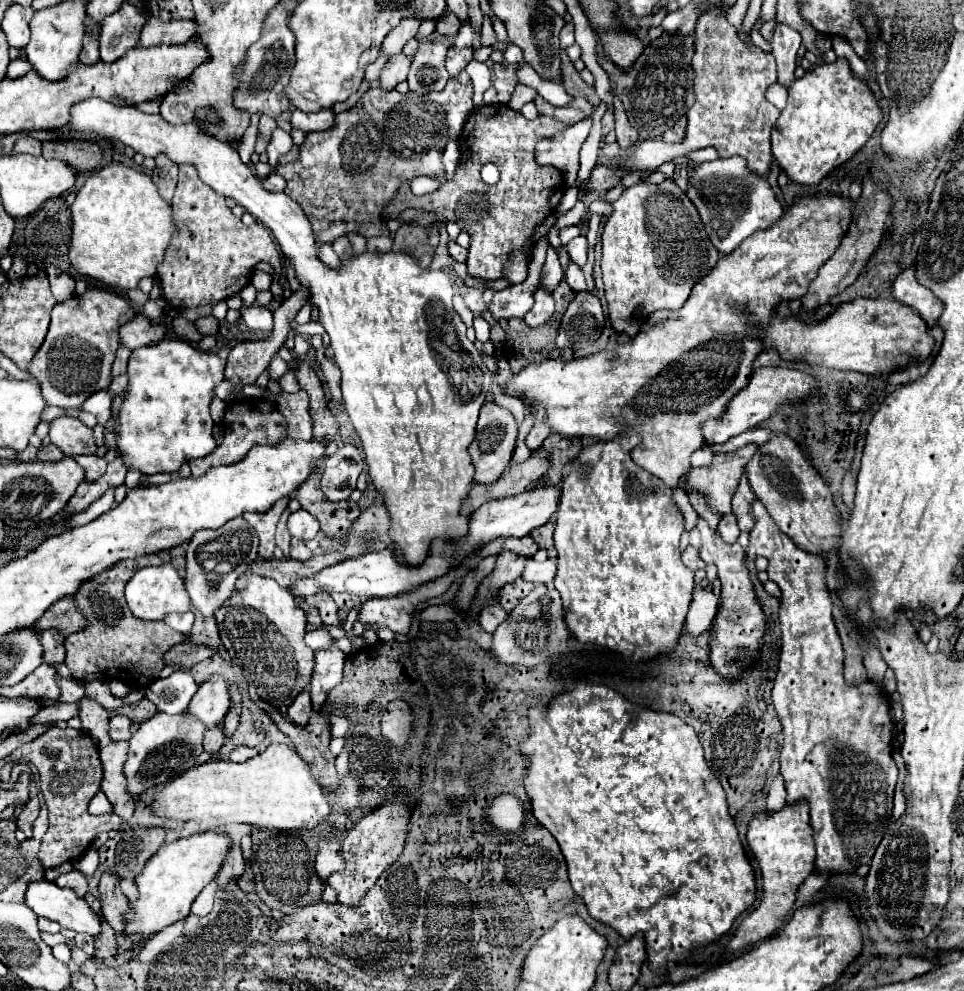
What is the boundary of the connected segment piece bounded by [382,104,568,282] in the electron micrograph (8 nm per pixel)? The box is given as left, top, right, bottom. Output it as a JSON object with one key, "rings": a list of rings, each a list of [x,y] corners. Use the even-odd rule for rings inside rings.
{"rings":[[[502,104],[484,106],[474,110],[464,126],[464,136],[460,136],[460,166],[452,180],[442,184],[436,192],[414,196],[410,184],[400,188],[396,200],[384,208],[386,218],[398,218],[406,208],[424,208],[436,212],[446,220],[456,222],[464,232],[470,234],[470,254],[466,260],[468,274],[482,278],[486,282],[506,276],[506,262],[516,250],[528,252],[532,246],[534,230],[540,226],[560,204],[564,196],[564,176],[556,166],[538,164],[532,150],[536,144],[548,136],[566,130],[568,124],[554,120],[552,116],[538,116],[536,120],[526,120],[520,112],[514,112]],[[482,162],[494,162],[500,168],[500,182],[486,186],[480,180]]]}

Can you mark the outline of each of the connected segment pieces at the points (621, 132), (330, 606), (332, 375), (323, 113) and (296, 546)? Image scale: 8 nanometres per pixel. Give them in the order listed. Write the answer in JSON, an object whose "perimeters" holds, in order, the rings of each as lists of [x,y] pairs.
{"perimeters":[[[[614,96],[614,116],[616,116],[616,138],[620,148],[630,148],[630,144],[634,144],[638,140],[638,132],[632,128],[632,124],[626,118],[626,110],[622,106],[622,102],[618,100],[618,96]]],[[[320,592],[320,594],[314,594],[314,596],[306,596],[304,598],[306,604],[310,606],[316,606],[320,610],[320,616],[322,616],[322,622],[324,624],[334,624],[334,626],[342,626],[344,622],[338,620],[336,612],[338,612],[338,606],[334,604],[332,596],[326,594],[326,592]]],[[[324,358],[320,362],[320,368],[322,368],[322,374],[324,374],[324,380],[328,382],[328,388],[330,388],[332,398],[336,402],[342,402],[342,396],[340,396],[340,370],[338,370],[338,366],[334,364],[334,360]]],[[[294,110],[292,114],[292,128],[294,130],[302,130],[302,132],[318,132],[324,128],[330,128],[334,120],[334,112],[332,110],[320,110],[314,114],[306,114],[300,110]]],[[[292,538],[290,558],[294,558],[294,560],[308,560],[310,556],[312,556],[312,552],[306,548],[304,540],[300,540],[300,538]]]]}

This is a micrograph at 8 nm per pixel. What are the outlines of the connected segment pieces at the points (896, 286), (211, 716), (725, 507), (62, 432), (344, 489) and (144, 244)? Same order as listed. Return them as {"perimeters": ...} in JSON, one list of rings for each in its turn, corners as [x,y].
{"perimeters":[[[[906,268],[902,274],[898,274],[890,290],[892,290],[894,300],[900,300],[902,304],[918,310],[924,322],[928,324],[928,328],[932,328],[938,316],[942,314],[940,300],[936,300],[936,296],[928,288],[918,284],[914,276],[914,268]]],[[[210,676],[192,698],[186,714],[198,718],[206,728],[222,726],[222,720],[230,708],[228,684],[224,676]]],[[[748,444],[732,454],[716,454],[712,466],[690,468],[686,480],[680,482],[680,488],[688,496],[696,494],[706,498],[706,504],[714,512],[728,514],[732,492],[736,490],[740,474],[744,472],[744,466],[752,458],[754,450],[756,444]]],[[[60,416],[60,418],[52,420],[48,436],[50,436],[50,442],[54,446],[58,446],[66,456],[96,452],[92,430],[76,418]]],[[[346,444],[340,446],[328,460],[324,462],[320,488],[330,502],[348,500],[356,490],[356,480],[364,470],[364,458],[358,448]]],[[[108,164],[90,174],[70,210],[72,268],[112,288],[130,290],[142,278],[154,276],[172,236],[178,232],[172,206],[160,196],[150,174],[126,164]]]]}

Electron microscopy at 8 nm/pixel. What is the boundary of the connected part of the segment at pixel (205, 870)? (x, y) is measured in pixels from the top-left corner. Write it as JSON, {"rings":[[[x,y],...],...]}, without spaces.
{"rings":[[[204,832],[204,834],[180,838],[172,844],[164,844],[136,876],[136,886],[140,896],[134,902],[130,902],[128,910],[124,912],[122,938],[126,946],[132,948],[136,944],[142,944],[160,930],[164,930],[166,926],[184,920],[190,912],[190,904],[194,902],[194,898],[218,872],[228,852],[228,846],[230,846],[230,838],[216,832]]]}

